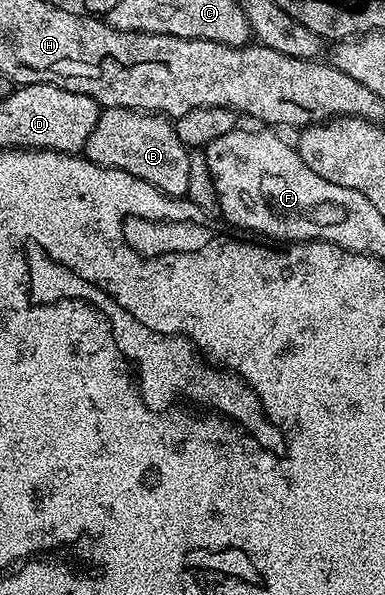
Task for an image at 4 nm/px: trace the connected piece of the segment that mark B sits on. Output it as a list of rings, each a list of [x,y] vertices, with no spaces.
[[[125,107],[104,108],[89,135],[85,155],[99,166],[108,165],[137,175],[137,179],[145,179],[145,183],[157,187],[168,198],[187,197],[192,154],[179,138],[174,124],[162,113],[145,113],[141,109]]]

